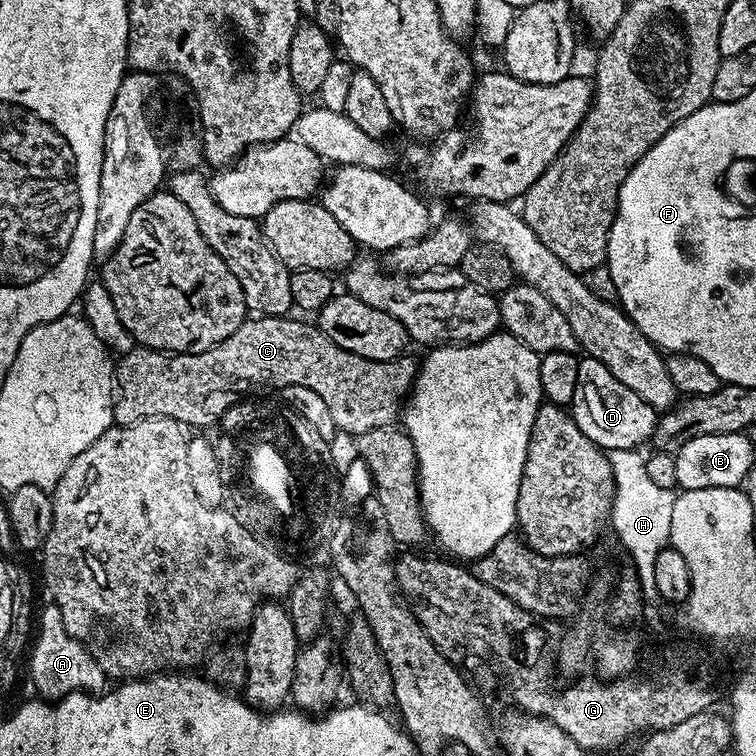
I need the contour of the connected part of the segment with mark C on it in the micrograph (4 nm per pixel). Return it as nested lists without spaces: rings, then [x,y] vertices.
[[[261,314],[245,319],[244,324],[230,334],[230,338],[201,352],[169,354],[157,352],[154,348],[133,347],[132,351],[123,353],[115,365],[113,421],[117,425],[133,424],[151,416],[165,416],[174,418],[179,424],[193,424],[196,430],[204,430],[212,420],[212,408],[208,405],[211,396],[220,396],[223,392],[248,392],[251,388],[279,390],[286,386],[306,386],[322,397],[322,402],[326,402],[339,431],[357,437],[366,434],[366,430],[378,430],[397,423],[408,393],[416,382],[418,364],[415,359],[412,361],[408,354],[401,354],[395,360],[386,362],[362,358],[330,342],[330,338],[326,338],[315,323],[303,324],[300,320],[290,319],[287,315]]]

